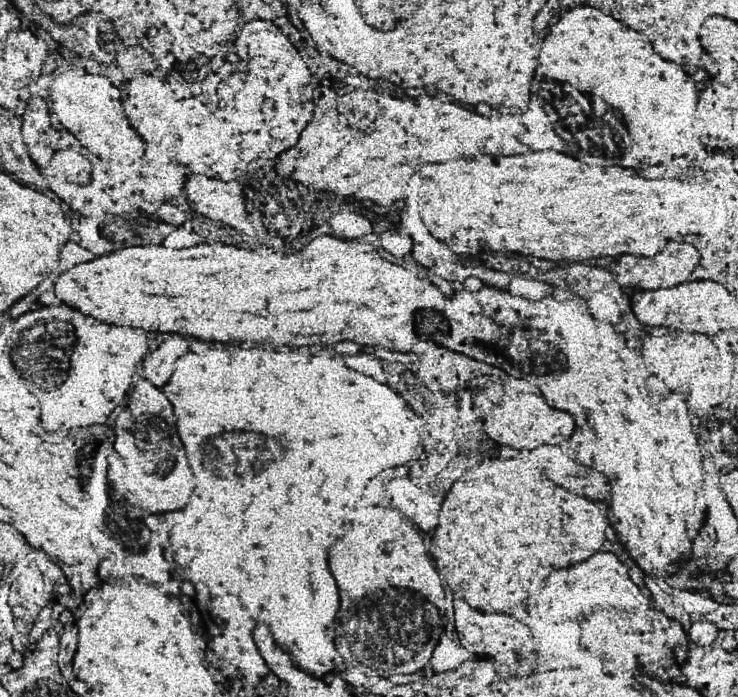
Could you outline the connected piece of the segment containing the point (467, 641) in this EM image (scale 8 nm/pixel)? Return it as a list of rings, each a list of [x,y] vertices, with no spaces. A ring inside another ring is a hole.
[[[456,601],[454,605],[454,617],[460,619],[460,645],[468,653],[478,653],[478,655],[500,655],[500,653],[510,653],[510,651],[520,651],[528,641],[530,641],[530,629],[516,621],[510,615],[482,615],[480,611],[470,609],[464,601]]]

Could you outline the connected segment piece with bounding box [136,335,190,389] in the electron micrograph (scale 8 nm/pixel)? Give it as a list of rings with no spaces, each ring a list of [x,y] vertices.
[[[170,335],[156,351],[152,351],[144,361],[138,363],[136,373],[142,379],[148,379],[150,383],[154,383],[156,387],[164,387],[168,383],[168,379],[172,377],[172,369],[174,369],[174,361],[184,355],[188,351],[190,343],[186,337],[182,335]]]

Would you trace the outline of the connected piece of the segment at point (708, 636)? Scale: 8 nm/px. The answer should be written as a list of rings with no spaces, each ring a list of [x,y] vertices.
[[[698,621],[698,623],[692,623],[690,629],[688,629],[688,639],[700,647],[706,647],[710,645],[714,639],[716,639],[716,625],[714,623],[708,623],[708,621]]]

